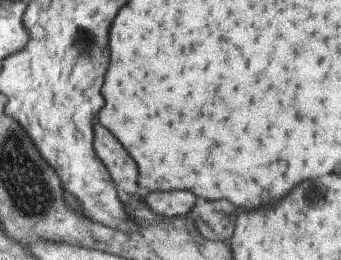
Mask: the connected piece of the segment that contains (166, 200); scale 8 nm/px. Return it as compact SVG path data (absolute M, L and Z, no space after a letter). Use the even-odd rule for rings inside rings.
M172 191L172 193L150 193L146 197L148 205L166 217L188 215L196 205L196 195L192 191Z

